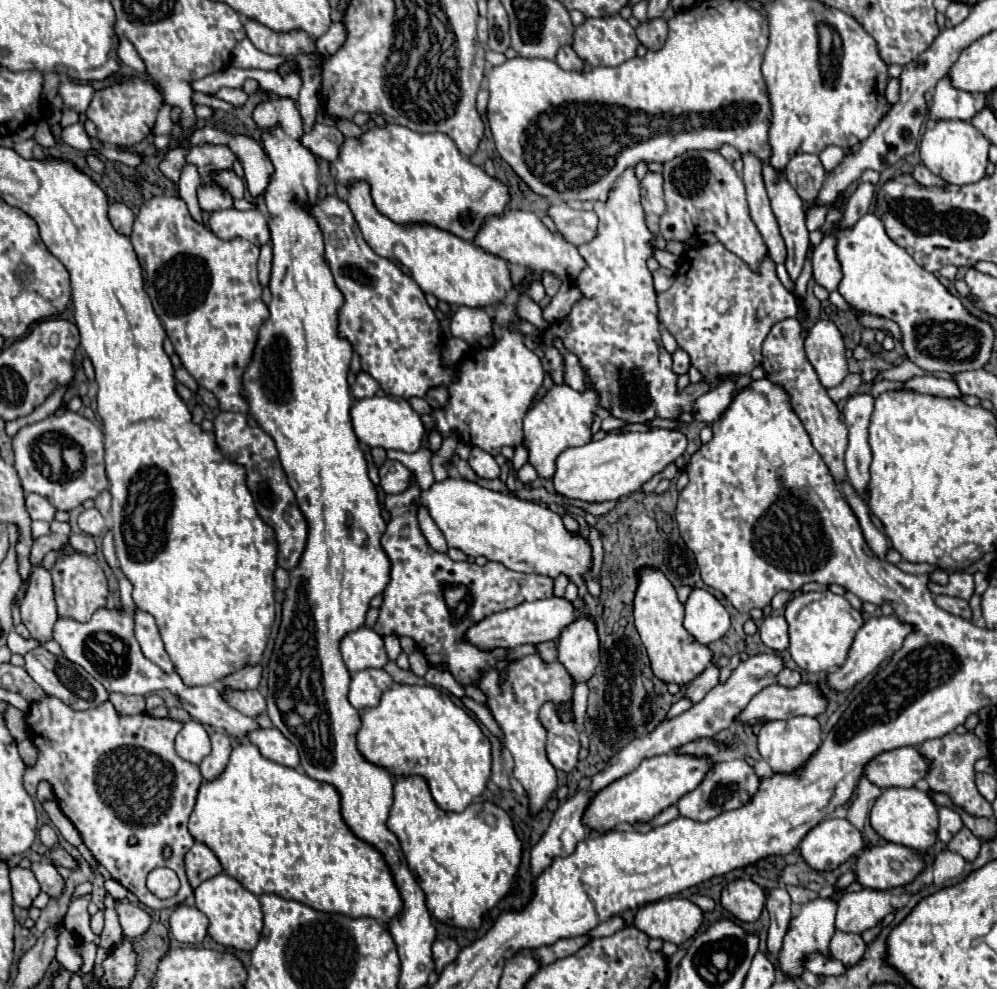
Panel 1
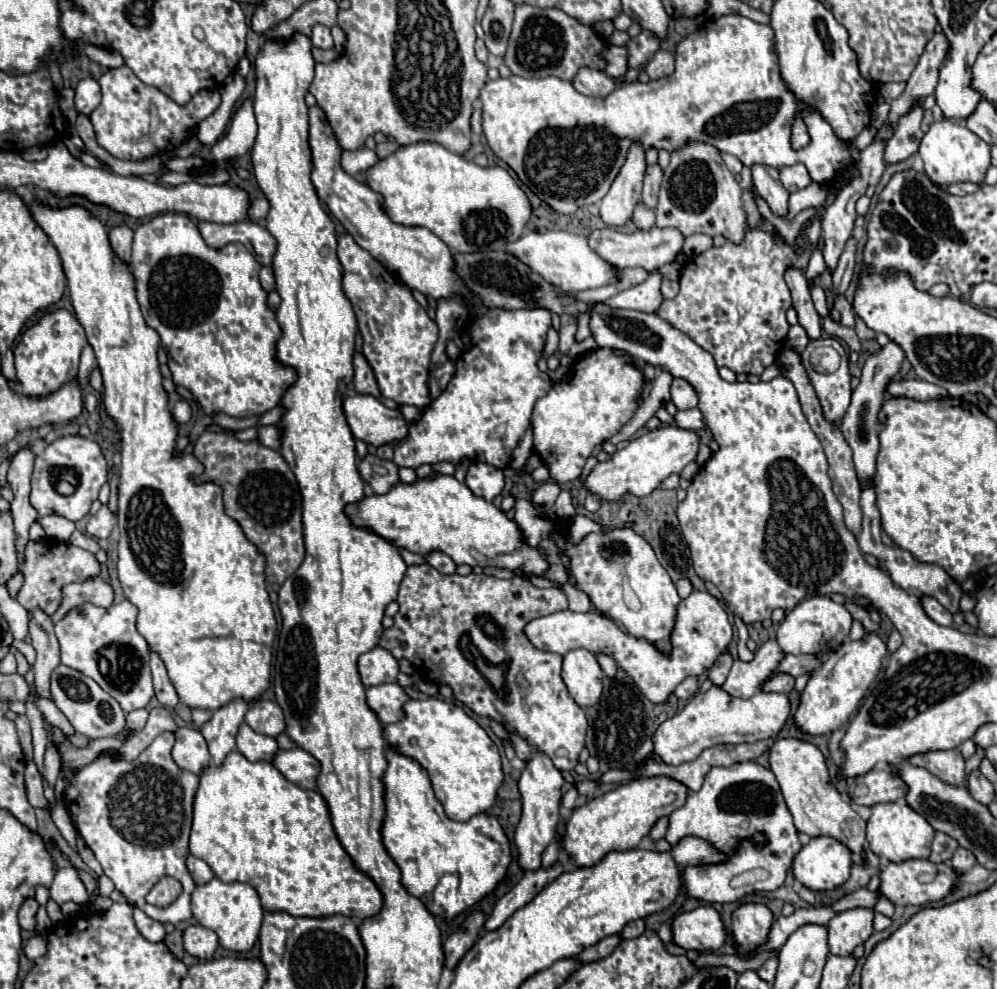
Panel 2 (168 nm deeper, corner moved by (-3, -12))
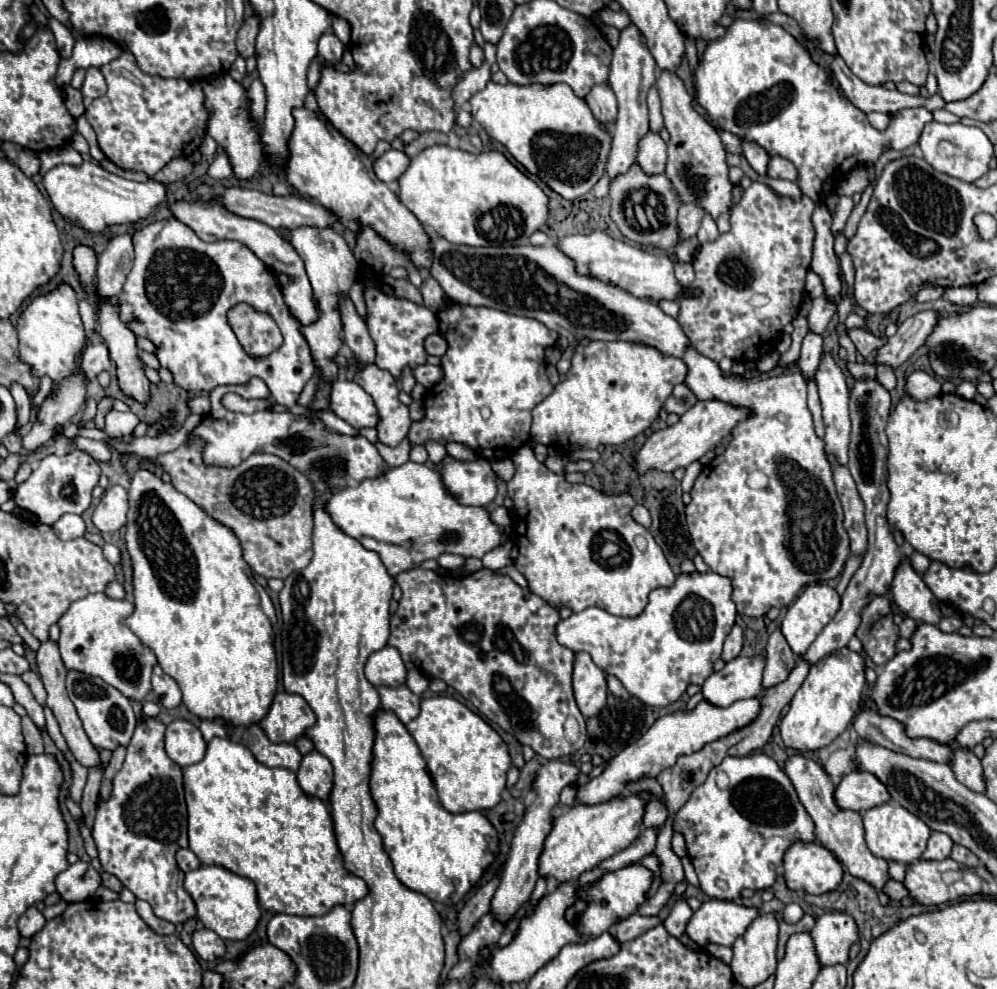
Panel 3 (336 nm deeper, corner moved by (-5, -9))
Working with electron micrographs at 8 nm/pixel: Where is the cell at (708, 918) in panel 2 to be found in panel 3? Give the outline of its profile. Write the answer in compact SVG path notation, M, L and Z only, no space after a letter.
M707 900L693 914L687 936L699 944L707 946L709 942L721 946L733 946L735 938L745 934L747 926L759 916L759 910L753 906L743 906L731 900Z

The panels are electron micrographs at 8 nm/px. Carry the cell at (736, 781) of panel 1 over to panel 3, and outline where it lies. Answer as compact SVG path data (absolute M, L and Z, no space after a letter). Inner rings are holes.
M767 754L725 758L717 764L677 812L675 832L685 836L687 854L699 876L701 890L721 900L737 900L743 888L771 888L783 866L785 850L799 840L815 842L811 816L799 802L785 770ZM719 772L729 780L725 788L717 784ZM719 880L725 884L723 888L717 886Z

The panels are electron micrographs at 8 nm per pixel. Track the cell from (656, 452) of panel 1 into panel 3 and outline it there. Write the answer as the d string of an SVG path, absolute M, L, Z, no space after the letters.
M705 400L697 402L691 410L687 410L677 424L667 426L663 430L657 430L647 438L643 448L637 454L635 466L637 470L663 470L663 472L673 472L677 468L685 468L691 462L697 462L705 452L713 450L739 422L747 420L751 416L751 410L745 406L733 406L721 400Z

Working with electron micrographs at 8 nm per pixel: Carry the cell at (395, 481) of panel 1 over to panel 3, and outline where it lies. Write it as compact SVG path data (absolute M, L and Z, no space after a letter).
M251 378L245 384L235 386L217 386L211 390L211 412L203 416L201 424L191 432L189 438L201 438L205 442L203 446L203 462L207 466L219 466L219 468L235 468L243 460L247 460L255 452L275 454L287 464L295 466L303 474L311 472L325 472L331 466L341 464L345 468L345 474L361 482L365 478L375 478L381 474L383 458L377 454L375 444L371 444L365 436L345 436L335 430L329 430L319 418L311 416L295 416L291 412L273 412L263 410L255 414L235 414L223 408L219 402L223 394L235 392L243 398L269 398L269 388L261 378Z

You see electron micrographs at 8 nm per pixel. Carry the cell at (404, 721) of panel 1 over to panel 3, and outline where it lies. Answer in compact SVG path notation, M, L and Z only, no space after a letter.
M431 696L421 700L421 712L407 724L409 734L415 738L423 758L427 762L429 774L437 784L437 794L447 812L471 812L471 810L489 810L499 804L501 792L505 788L507 772L511 768L511 758L503 738L475 712L451 696Z

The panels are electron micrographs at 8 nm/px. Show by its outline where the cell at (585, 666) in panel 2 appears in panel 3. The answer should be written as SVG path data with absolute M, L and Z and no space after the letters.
M579 652L575 656L573 668L573 690L575 700L585 718L597 716L607 702L607 682L605 672L589 658L589 654Z

